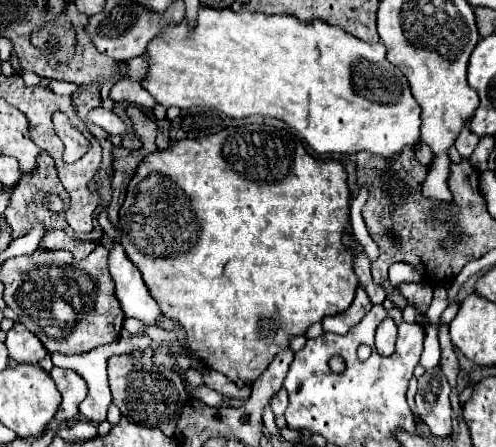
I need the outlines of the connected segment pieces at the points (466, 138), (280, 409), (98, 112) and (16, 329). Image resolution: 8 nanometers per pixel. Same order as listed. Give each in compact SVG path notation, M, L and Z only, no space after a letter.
M463 128L463 130L461 130L461 134L459 134L457 138L459 138L459 140L455 142L457 152L459 152L463 158L469 158L469 156L473 154L473 150L475 150L475 146L477 146L479 138L477 138L469 128Z
M281 388L277 392L277 396L273 396L273 400L271 400L271 410L275 416L281 416L285 412L285 408L287 408L287 392L285 392L285 388Z
M103 107L89 110L87 120L93 122L93 124L97 124L97 126L101 126L101 128L103 128L105 132L109 132L109 134L117 134L117 136L121 136L121 134L125 132L125 124L123 124L123 120L121 120L121 118L114 112L107 111Z
M15 322L7 332L5 346L9 350L9 358L27 364L39 364L39 360L47 354L45 348L41 348L41 340L37 340L37 336L31 332L25 332L25 328L21 328L21 322Z

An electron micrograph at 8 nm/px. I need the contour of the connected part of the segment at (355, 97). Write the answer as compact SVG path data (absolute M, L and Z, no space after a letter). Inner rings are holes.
M201 6L197 12L197 20L195 26L187 24L187 18L183 18L181 24L173 24L173 28L163 28L161 36L155 36L149 42L149 48L145 50L145 56L149 56L149 68L147 68L147 76L141 80L141 86L155 98L157 104L169 108L169 106L177 106L177 108L191 108L191 106L203 106L203 108L217 108L219 112L227 114L229 118L245 118L245 116L253 116L253 114L261 114L261 116L271 116L283 122L296 131L301 132L301 137L305 139L307 144L319 152L339 152L339 154L357 154L361 150L379 154L379 156L395 156L403 150L403 146L411 144L419 144L419 126L421 126L421 108L415 102L415 98L411 96L409 90L409 82L405 78L405 74L393 66L387 58L385 58L387 50L385 46L379 44L367 44L363 40L355 40L353 36L345 34L345 30L337 28L337 26L329 26L323 24L321 20L315 22L301 22L297 18L289 18L289 16L281 16L281 14L261 14L261 12L233 12L231 8L205 8Z

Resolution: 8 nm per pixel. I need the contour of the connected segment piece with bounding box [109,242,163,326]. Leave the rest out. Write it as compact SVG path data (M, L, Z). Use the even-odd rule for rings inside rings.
M113 244L113 250L109 254L109 272L115 280L115 294L117 300L125 312L125 318L141 320L143 324L155 326L157 320L163 316L159 304L149 294L141 272L135 268L135 264L125 256L125 250L121 244Z

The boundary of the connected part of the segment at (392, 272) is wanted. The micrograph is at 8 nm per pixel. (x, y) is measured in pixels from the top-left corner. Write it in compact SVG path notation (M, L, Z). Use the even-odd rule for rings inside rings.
M399 262L389 268L389 282L393 288L399 288L405 282L421 282L421 276L409 264L405 266L403 262Z

